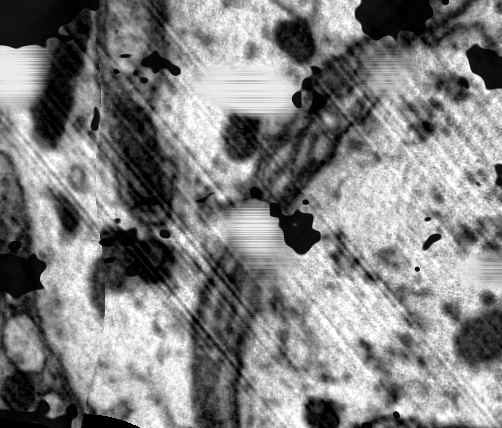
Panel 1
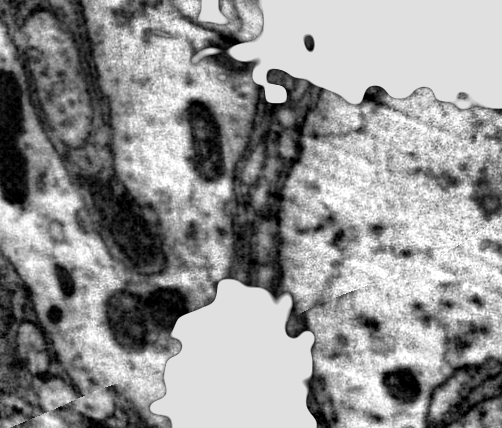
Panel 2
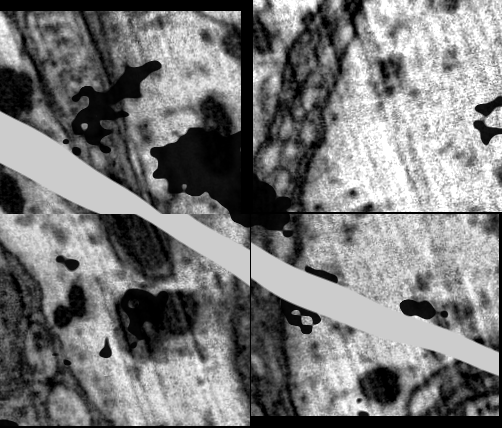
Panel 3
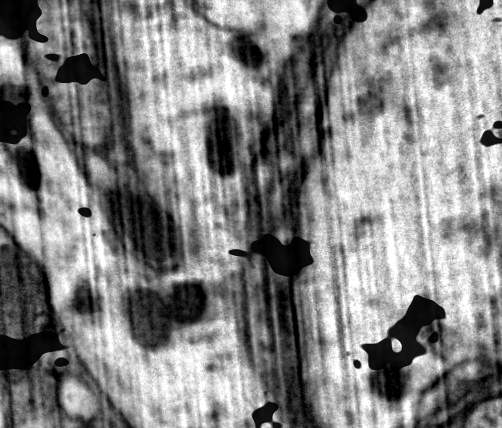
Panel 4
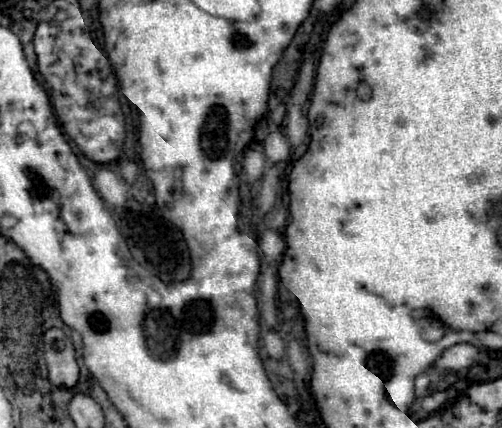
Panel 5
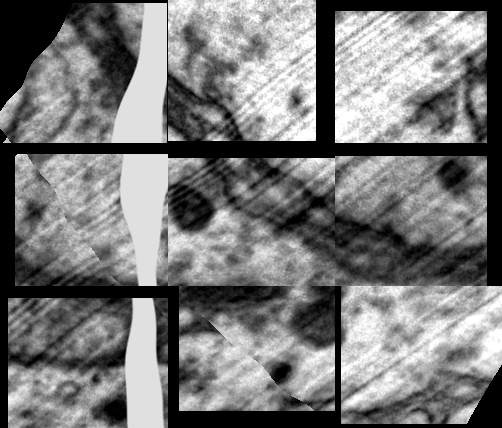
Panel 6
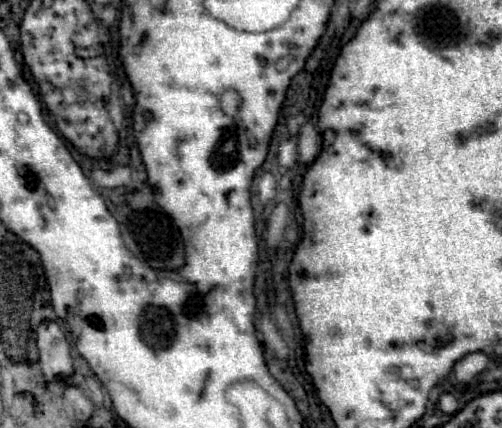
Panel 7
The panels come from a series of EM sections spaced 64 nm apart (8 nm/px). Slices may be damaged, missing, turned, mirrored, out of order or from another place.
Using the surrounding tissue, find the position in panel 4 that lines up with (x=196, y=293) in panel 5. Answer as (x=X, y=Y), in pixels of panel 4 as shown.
(x=186, y=280)

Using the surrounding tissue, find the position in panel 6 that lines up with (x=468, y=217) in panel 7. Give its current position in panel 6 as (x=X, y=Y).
(x=345, y=26)

